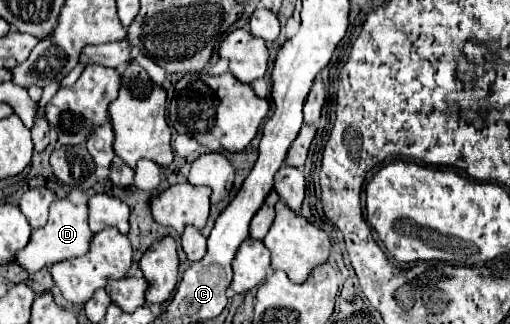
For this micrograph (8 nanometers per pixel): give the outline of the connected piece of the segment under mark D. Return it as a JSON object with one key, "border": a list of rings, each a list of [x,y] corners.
{"border":[[[66,198],[54,200],[50,206],[50,218],[44,228],[38,228],[32,232],[32,240],[24,250],[16,254],[16,262],[26,268],[28,272],[36,272],[48,264],[56,264],[60,260],[82,256],[90,250],[94,232],[88,228],[88,206],[86,204],[72,204]]]}

